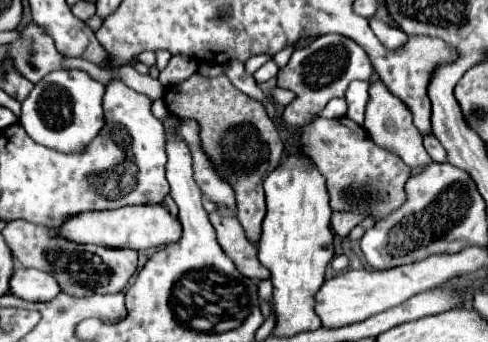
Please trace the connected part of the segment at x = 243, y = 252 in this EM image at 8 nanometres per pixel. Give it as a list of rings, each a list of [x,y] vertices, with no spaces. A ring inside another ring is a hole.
[[[222,211],[210,213],[210,221],[218,233],[218,243],[226,255],[238,265],[238,271],[250,279],[268,279],[270,271],[258,261],[258,247],[246,237],[240,221]]]

